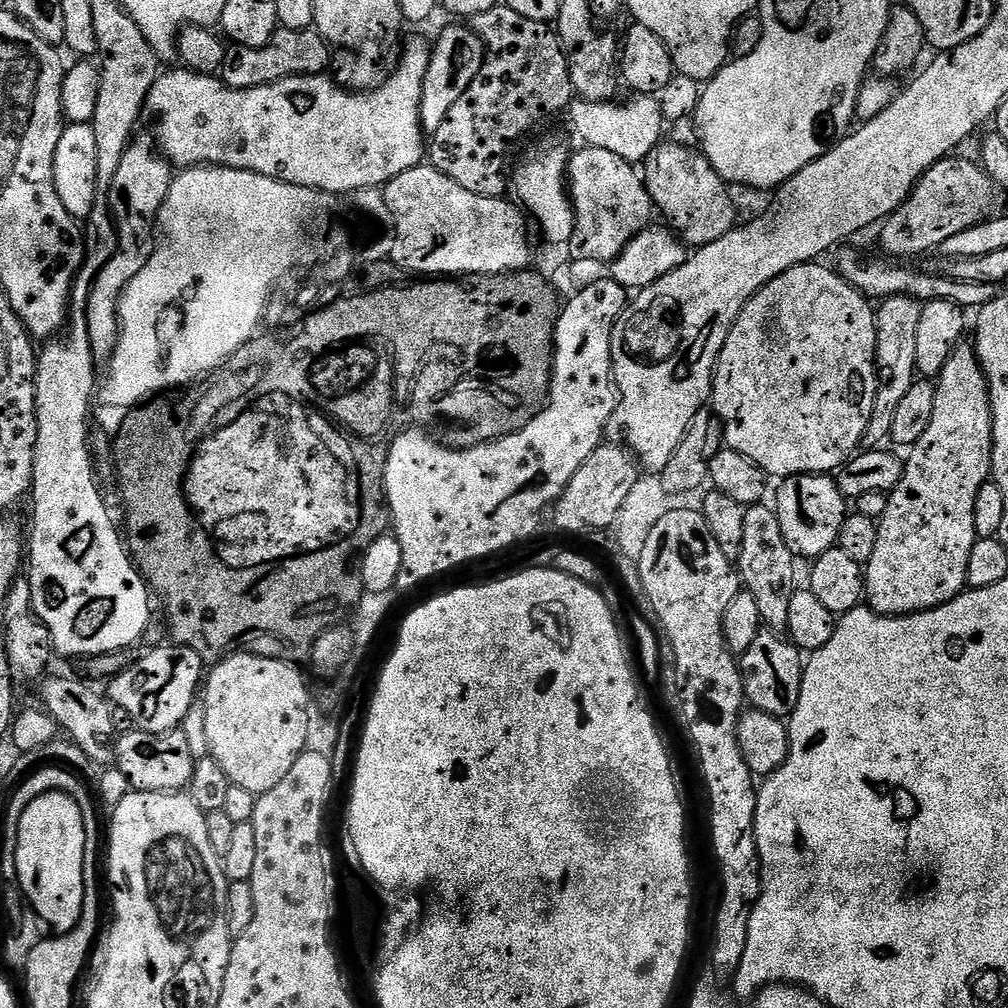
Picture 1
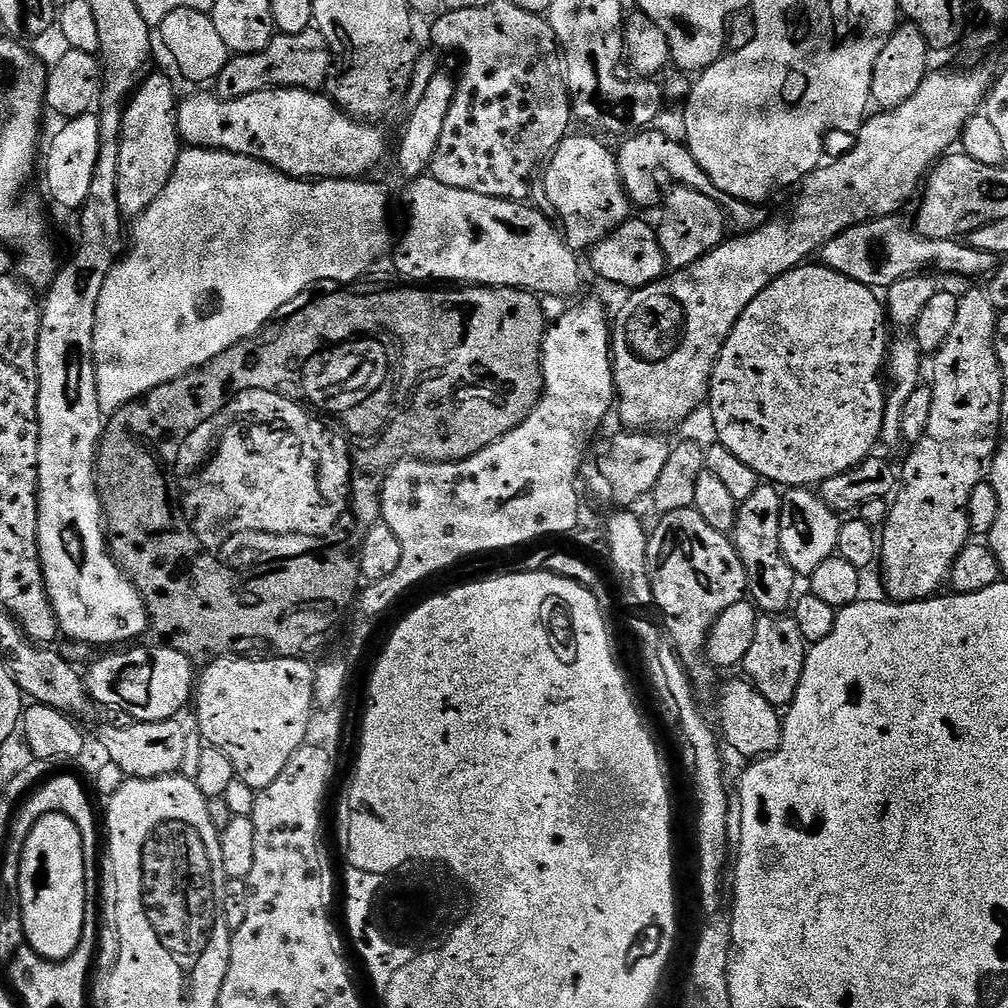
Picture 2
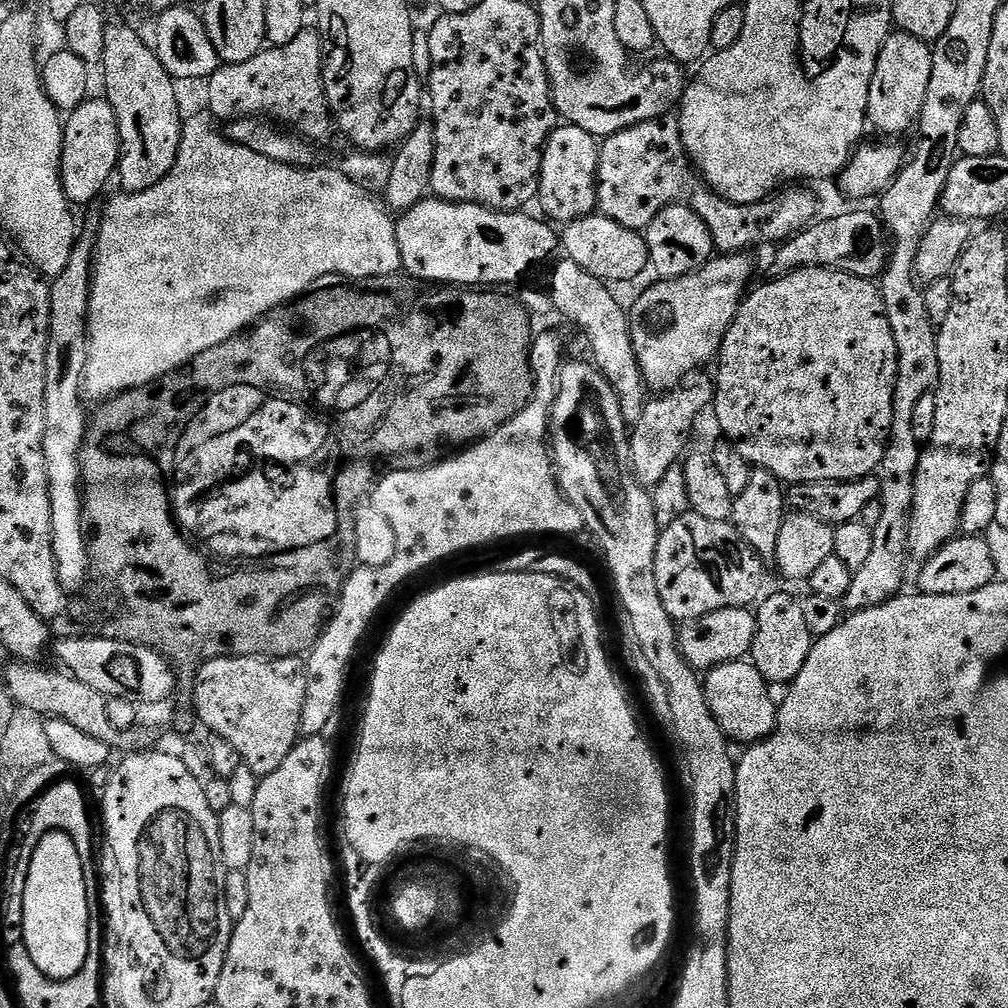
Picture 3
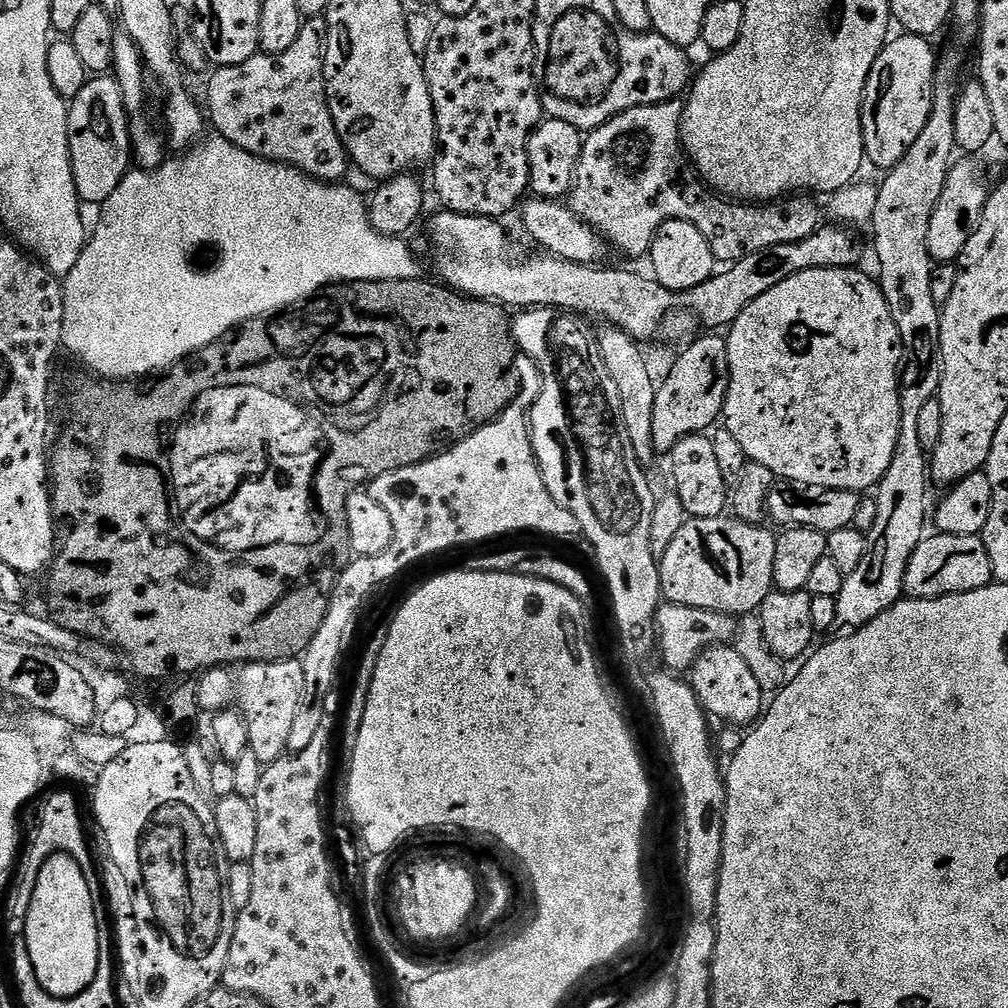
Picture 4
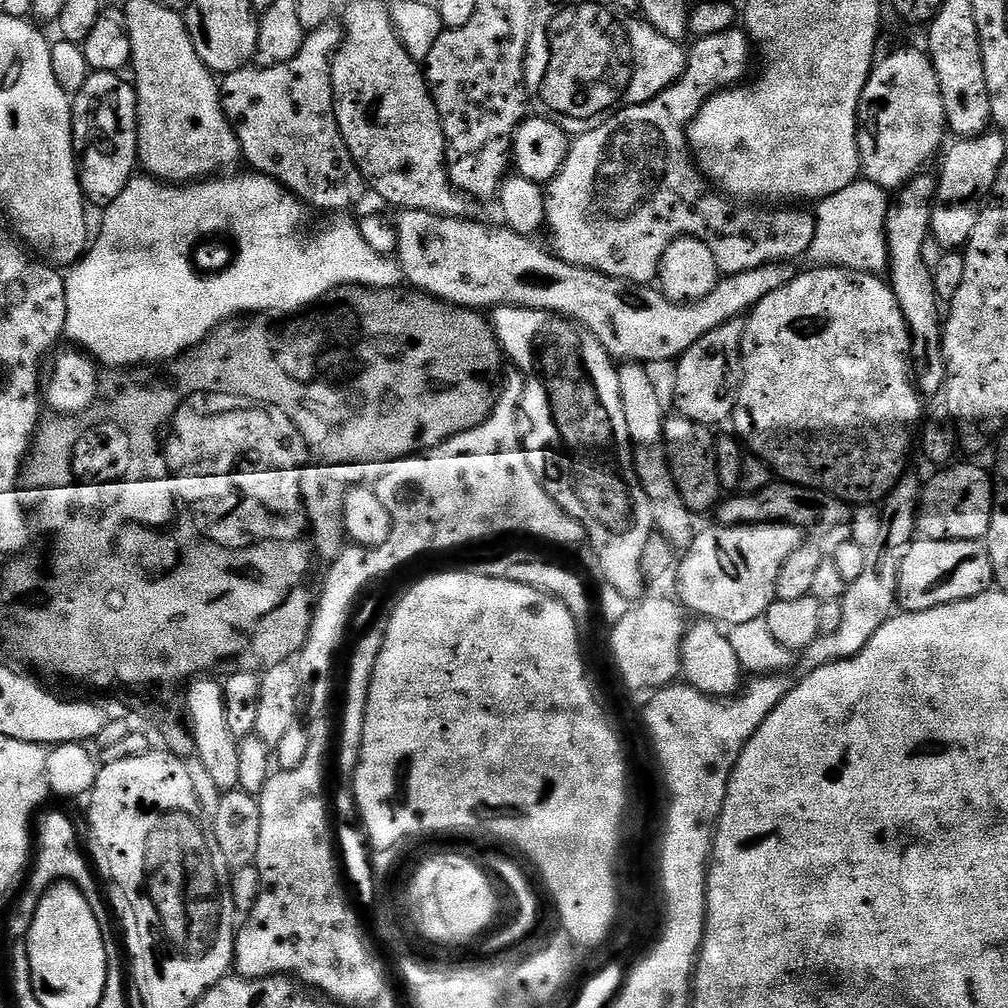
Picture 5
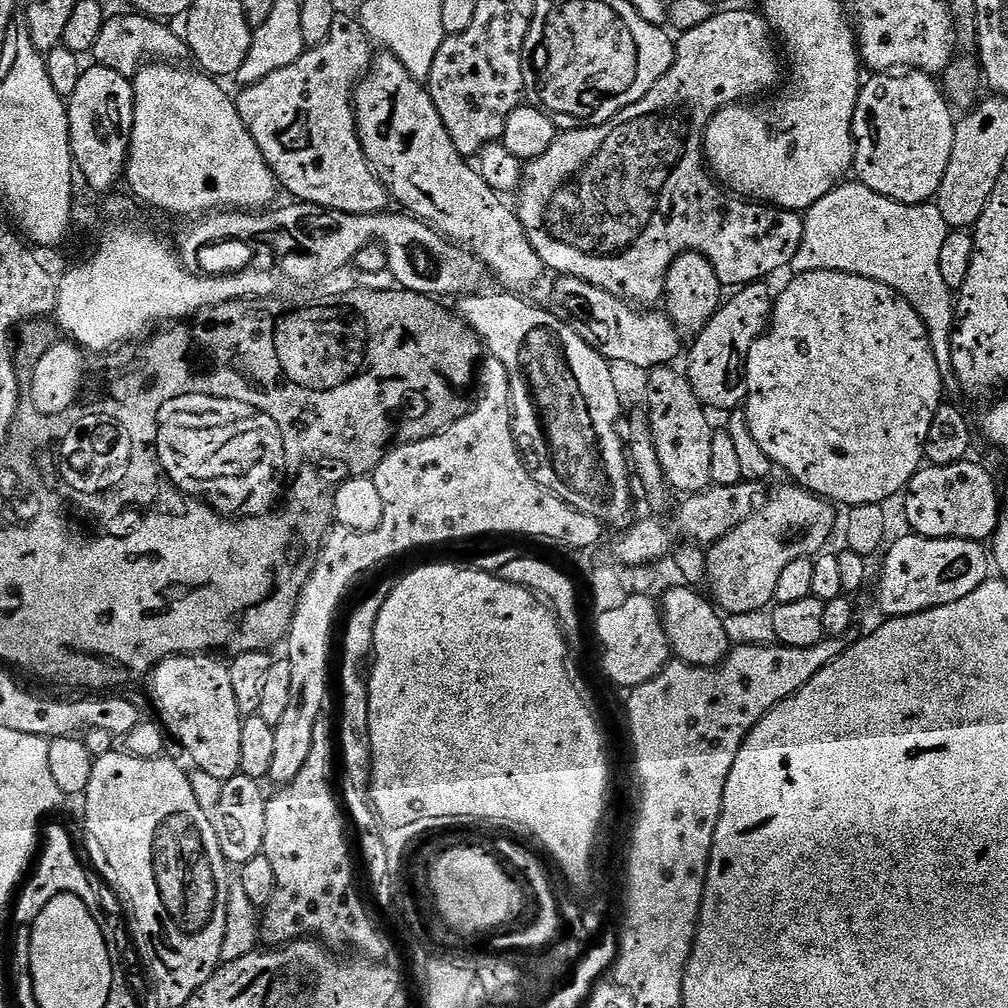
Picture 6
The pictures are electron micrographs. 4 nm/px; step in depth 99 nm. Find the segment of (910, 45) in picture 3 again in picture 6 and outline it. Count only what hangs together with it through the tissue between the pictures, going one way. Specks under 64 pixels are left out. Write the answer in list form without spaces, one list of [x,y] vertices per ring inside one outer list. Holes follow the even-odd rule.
[[[927,72],[876,74],[863,81],[852,119],[854,176],[870,190],[903,204],[927,204],[942,186],[954,150],[957,121],[941,85]]]

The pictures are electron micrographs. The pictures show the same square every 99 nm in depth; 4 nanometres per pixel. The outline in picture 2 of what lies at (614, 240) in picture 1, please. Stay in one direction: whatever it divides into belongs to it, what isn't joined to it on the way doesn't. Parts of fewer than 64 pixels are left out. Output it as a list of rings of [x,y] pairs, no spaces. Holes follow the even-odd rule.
[[[575,134],[565,136],[564,141],[548,157],[546,167],[542,172],[543,176],[544,192],[548,195],[553,210],[560,215],[562,235],[568,241],[568,247],[573,250],[591,249],[611,230],[619,227],[633,215],[634,205],[624,193],[624,179],[620,177],[620,162],[617,153],[613,149],[611,152],[602,141],[595,140],[592,136],[575,136]]]

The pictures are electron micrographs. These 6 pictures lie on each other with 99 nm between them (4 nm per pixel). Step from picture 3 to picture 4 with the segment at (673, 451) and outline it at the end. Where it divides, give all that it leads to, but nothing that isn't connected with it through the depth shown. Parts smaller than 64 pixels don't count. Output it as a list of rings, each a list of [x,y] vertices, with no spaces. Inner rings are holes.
[[[720,334],[701,336],[701,340],[691,341],[693,344],[673,362],[668,377],[659,381],[652,435],[657,453],[671,453],[682,438],[707,433],[721,419],[728,393],[728,341]]]

